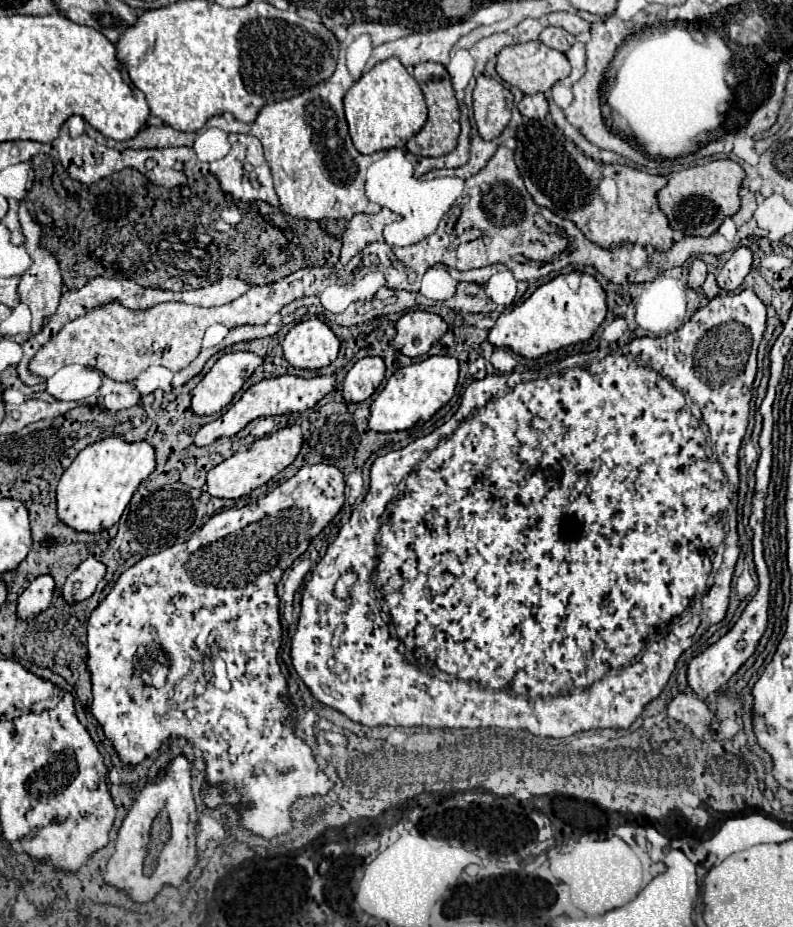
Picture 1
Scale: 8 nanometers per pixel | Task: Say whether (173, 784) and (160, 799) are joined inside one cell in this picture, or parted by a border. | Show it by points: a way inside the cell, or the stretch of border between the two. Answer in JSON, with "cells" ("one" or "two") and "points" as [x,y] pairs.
{"cells":"one","points":[[166,791]]}

